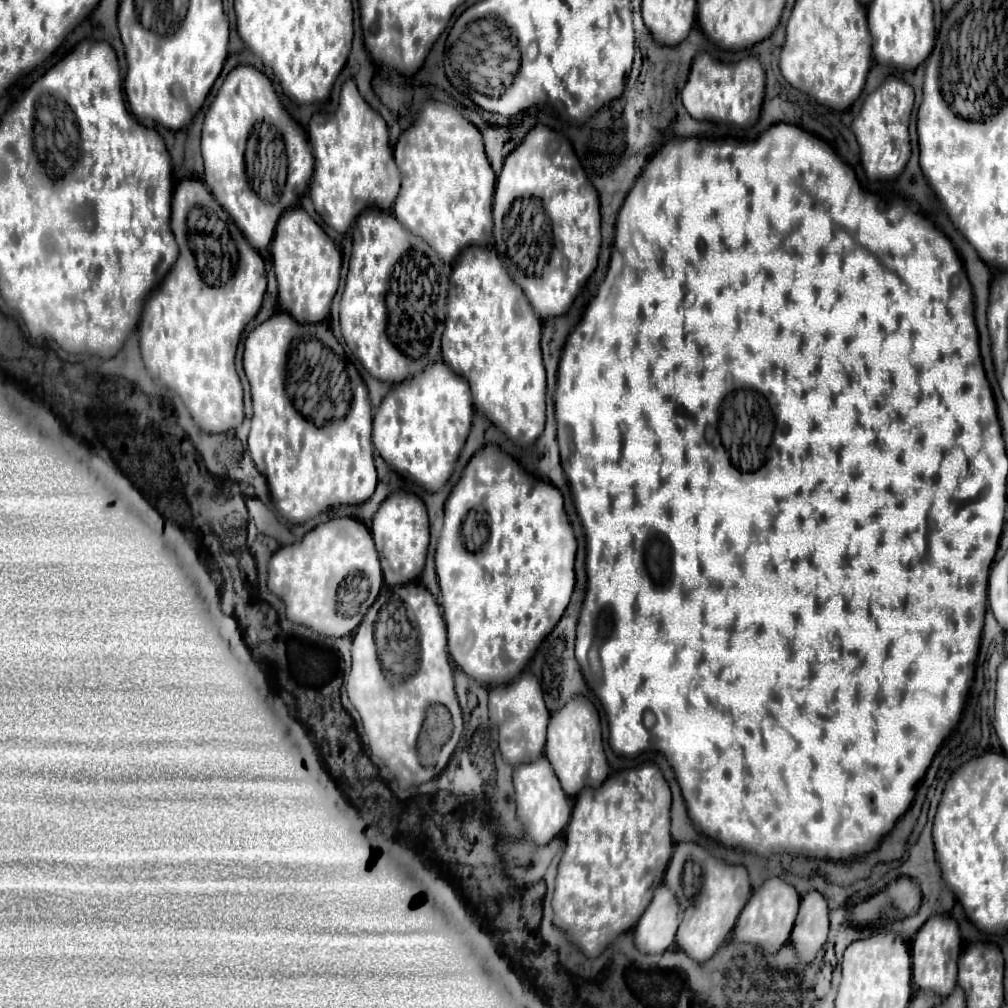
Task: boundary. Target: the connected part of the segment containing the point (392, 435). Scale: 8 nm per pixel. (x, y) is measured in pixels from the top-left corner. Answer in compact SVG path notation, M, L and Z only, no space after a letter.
M435 362L433 366L425 368L425 372L413 376L413 380L405 380L405 384L395 384L391 392L383 398L373 418L373 444L391 470L395 470L405 480L419 484L427 492L437 492L453 474L455 462L469 436L471 420L473 404L469 396L469 384L465 384L461 376L453 376L453 372L449 372L443 362Z

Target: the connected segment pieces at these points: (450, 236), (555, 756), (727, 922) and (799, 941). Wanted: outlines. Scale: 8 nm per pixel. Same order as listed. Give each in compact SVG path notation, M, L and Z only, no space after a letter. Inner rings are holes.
M429 100L423 104L419 120L401 134L395 146L395 162L401 172L401 192L395 200L395 218L417 238L425 240L437 256L449 264L465 246L493 246L493 192L495 172L485 156L481 132L465 120L453 106Z
M575 698L561 712L555 712L547 728L547 746L545 756L555 770L555 776L561 782L561 788L567 796L577 796L585 786L599 788L609 774L607 758L601 744L601 724L595 706L585 698Z
M681 842L675 846L665 874L665 884L681 904L681 922L675 938L677 946L695 962L707 962L717 952L717 948L729 940L735 920L751 896L747 870L743 866L731 866L717 858L711 858L697 844ZM695 862L699 862L699 866ZM687 864L691 864L691 868L687 868ZM687 882L691 888L695 886L695 892L687 892Z
M809 892L801 900L801 908L791 932L791 944L801 964L811 964L827 940L829 908L819 892Z

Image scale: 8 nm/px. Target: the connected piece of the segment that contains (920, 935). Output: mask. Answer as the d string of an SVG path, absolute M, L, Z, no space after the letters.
M933 916L917 932L915 942L911 944L911 970L913 986L917 990L929 990L939 996L949 996L957 986L957 960L961 954L961 936L959 926L949 916Z

